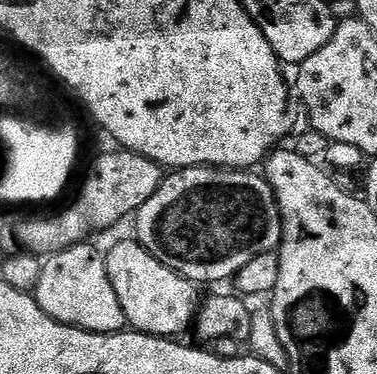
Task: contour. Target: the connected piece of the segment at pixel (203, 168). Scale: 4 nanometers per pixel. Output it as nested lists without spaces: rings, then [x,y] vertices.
[[[197,165],[191,169],[176,169],[169,175],[163,176],[160,187],[144,203],[136,214],[138,220],[138,233],[136,239],[147,249],[156,259],[160,259],[166,265],[172,267],[178,273],[183,273],[190,281],[203,283],[202,281],[226,281],[234,279],[239,271],[258,255],[265,252],[275,251],[282,244],[282,212],[278,210],[278,200],[274,198],[274,188],[266,182],[265,176],[261,172],[248,169],[216,169],[212,165]]]

